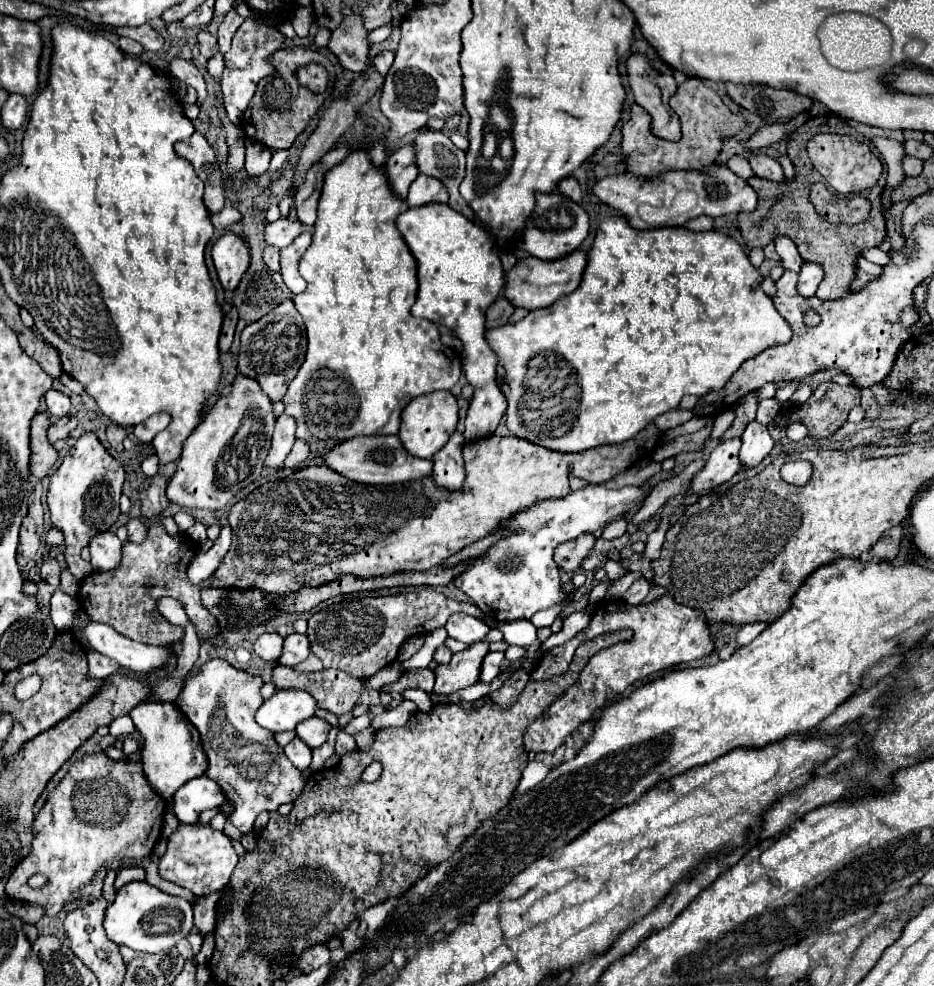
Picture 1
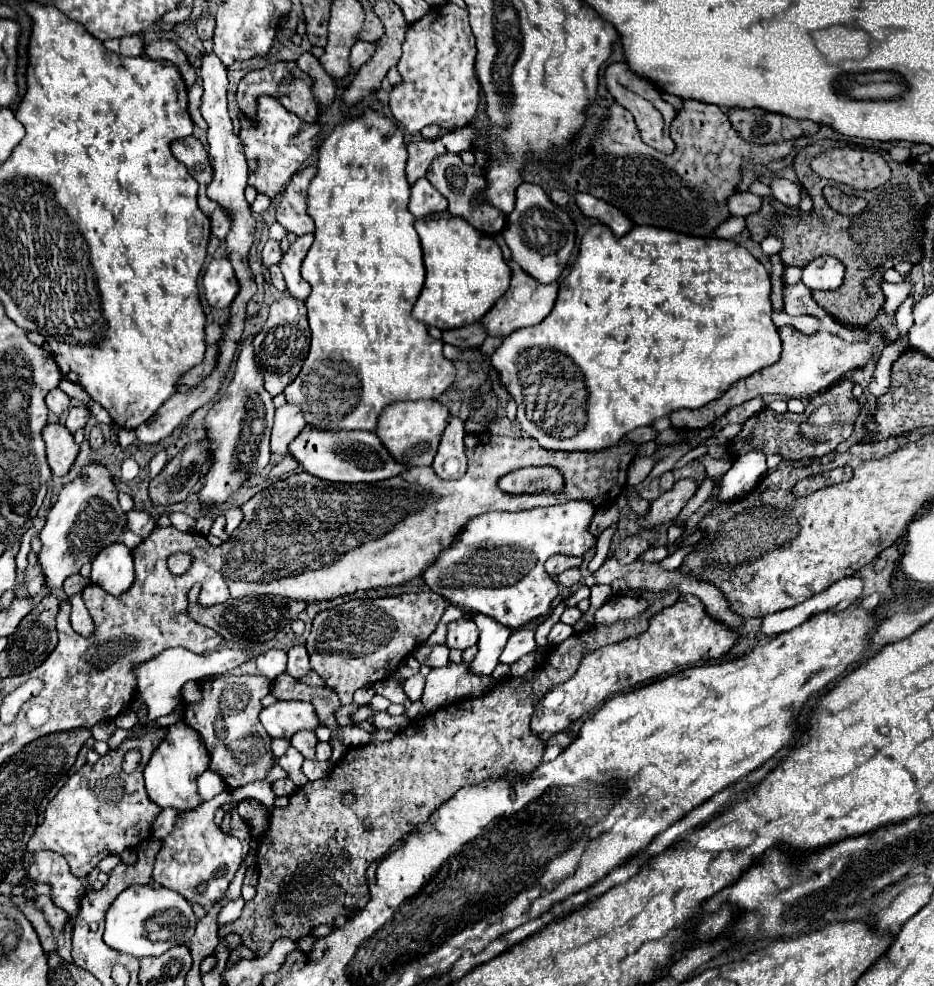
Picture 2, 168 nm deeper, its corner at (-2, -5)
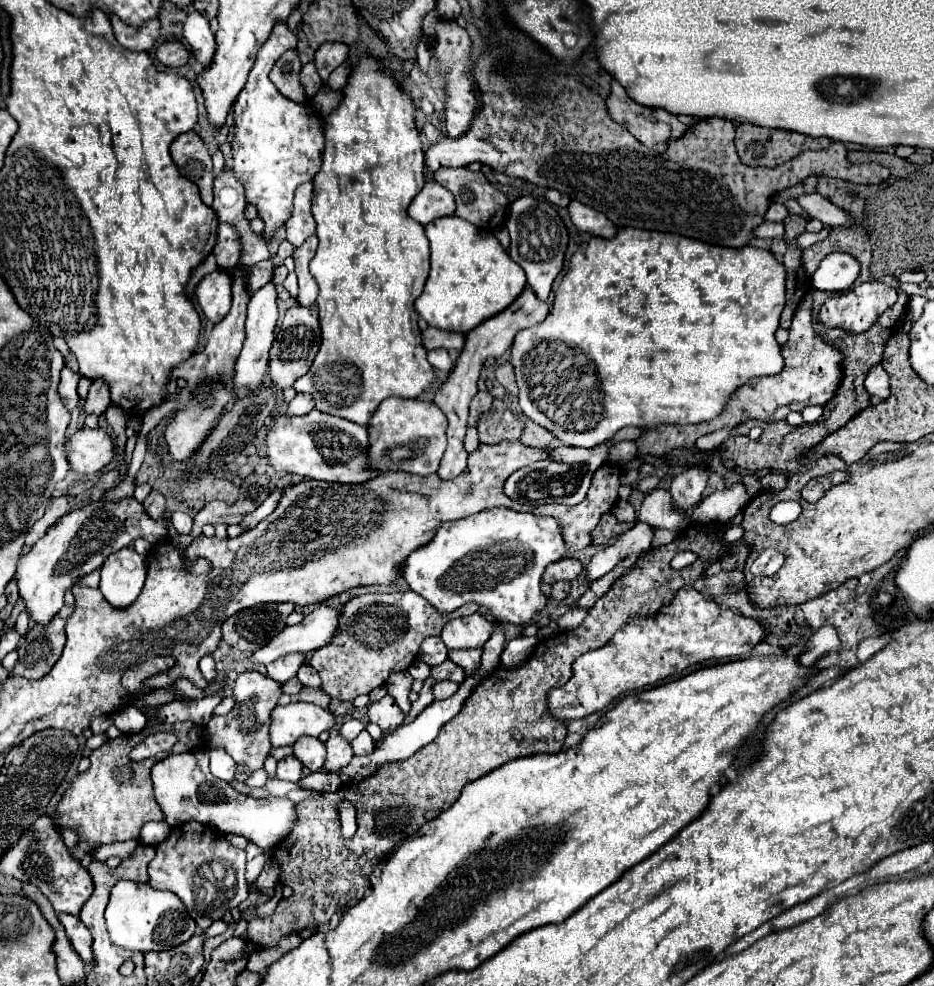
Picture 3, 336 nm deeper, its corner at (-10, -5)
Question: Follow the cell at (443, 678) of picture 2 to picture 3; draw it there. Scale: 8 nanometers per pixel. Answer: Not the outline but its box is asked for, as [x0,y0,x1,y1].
[432,681,458,699]

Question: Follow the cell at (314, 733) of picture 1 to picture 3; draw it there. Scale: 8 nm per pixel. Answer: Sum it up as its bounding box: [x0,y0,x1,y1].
[294,737,326,771]

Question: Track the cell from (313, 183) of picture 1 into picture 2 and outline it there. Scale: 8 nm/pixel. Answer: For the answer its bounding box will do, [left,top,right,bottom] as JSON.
[276,167,316,237]

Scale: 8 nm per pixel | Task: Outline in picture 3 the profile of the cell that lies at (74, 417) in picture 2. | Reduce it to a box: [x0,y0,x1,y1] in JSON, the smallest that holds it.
[84,379,110,415]

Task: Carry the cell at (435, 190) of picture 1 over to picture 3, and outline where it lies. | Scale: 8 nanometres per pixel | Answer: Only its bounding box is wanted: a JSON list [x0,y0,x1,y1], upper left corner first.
[408,179,456,225]

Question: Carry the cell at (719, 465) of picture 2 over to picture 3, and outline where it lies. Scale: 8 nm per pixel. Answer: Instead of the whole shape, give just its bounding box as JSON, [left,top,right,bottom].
[742,475,763,498]

